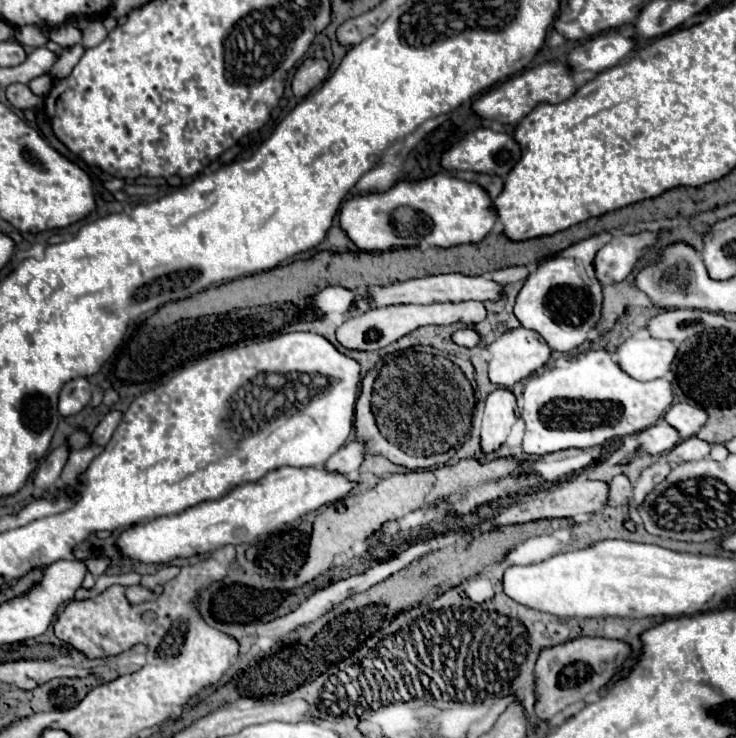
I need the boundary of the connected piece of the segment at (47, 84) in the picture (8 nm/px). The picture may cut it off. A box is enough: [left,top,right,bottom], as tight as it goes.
[29,74,53,97]

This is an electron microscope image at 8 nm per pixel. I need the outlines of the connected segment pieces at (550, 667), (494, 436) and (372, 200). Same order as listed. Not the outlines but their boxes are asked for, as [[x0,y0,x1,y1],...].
[[533,638,631,720],[481,388,517,454],[339,172,495,252]]

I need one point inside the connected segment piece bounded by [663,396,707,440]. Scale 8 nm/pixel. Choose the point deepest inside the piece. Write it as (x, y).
(686, 417)

